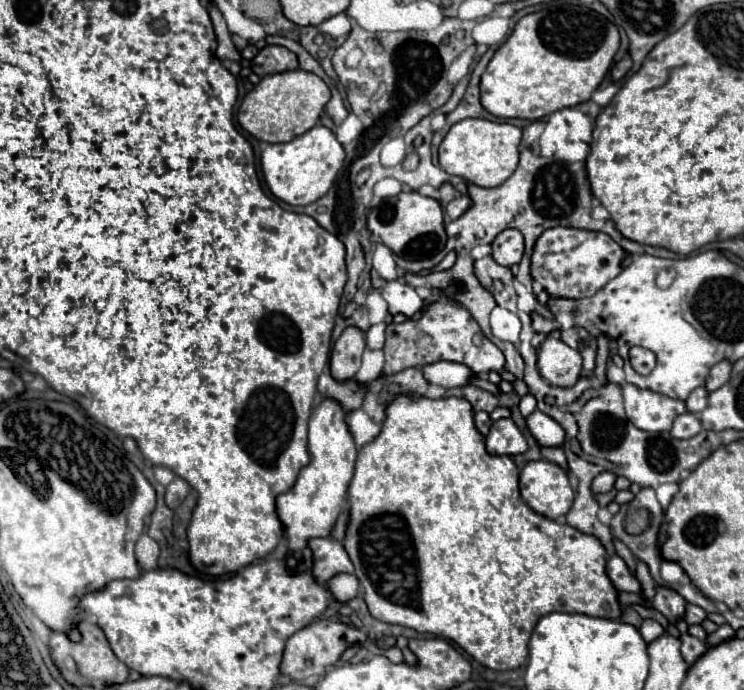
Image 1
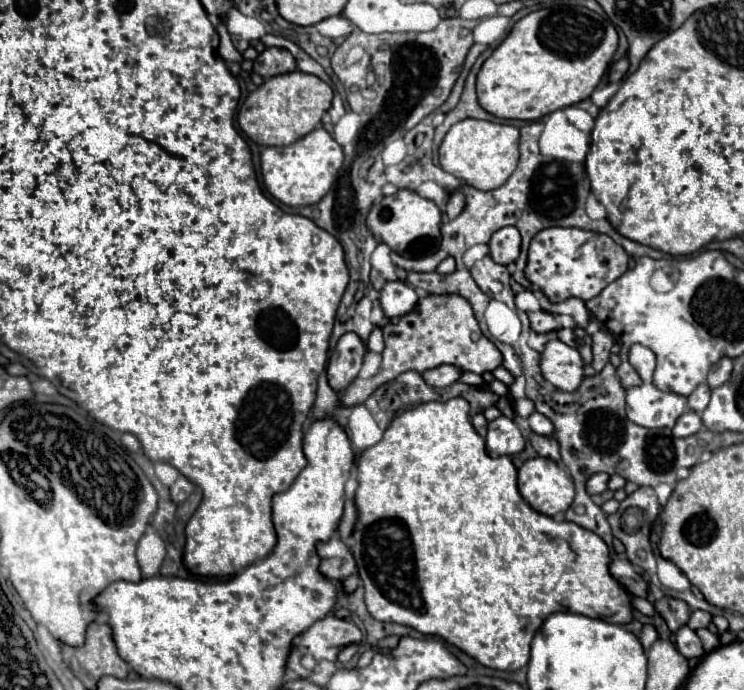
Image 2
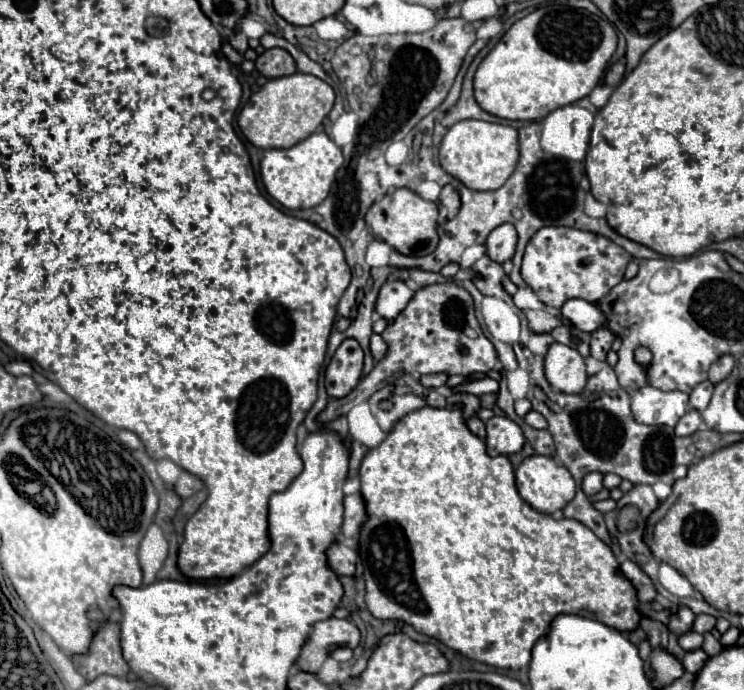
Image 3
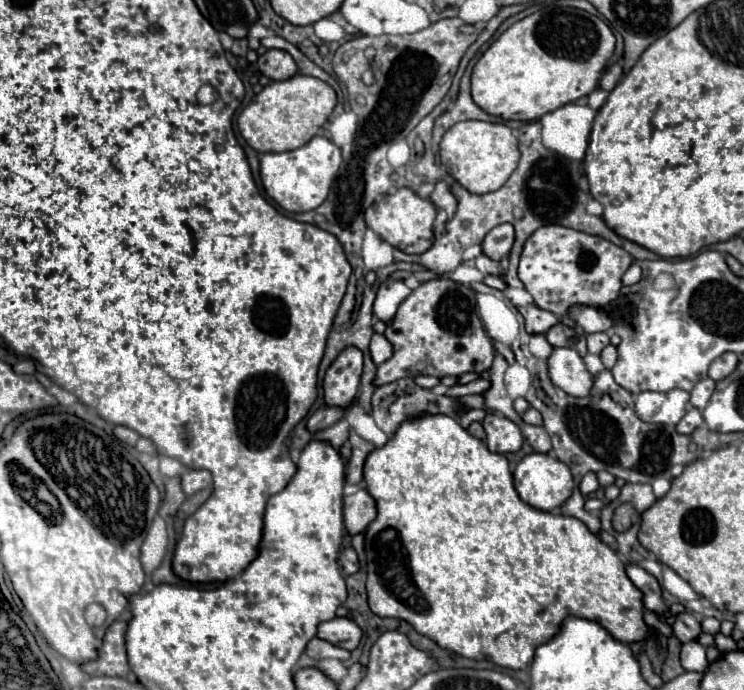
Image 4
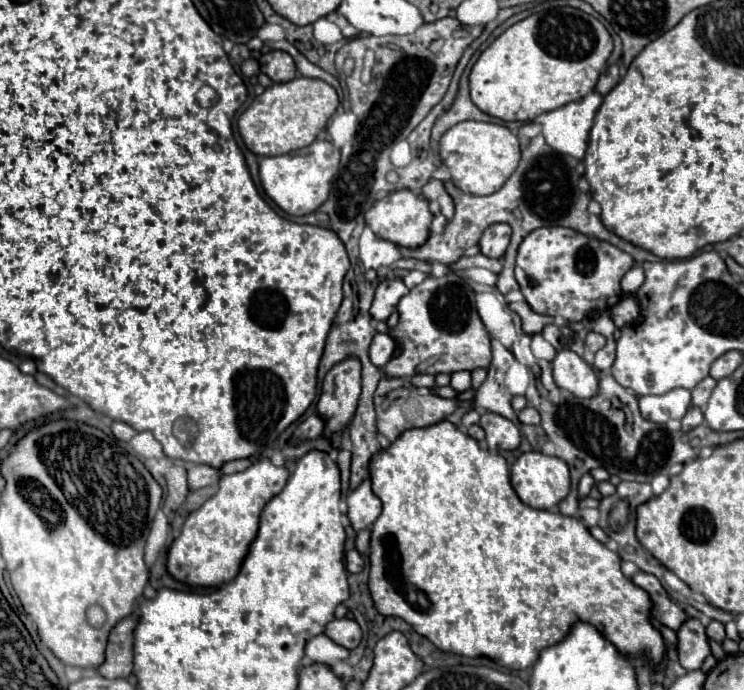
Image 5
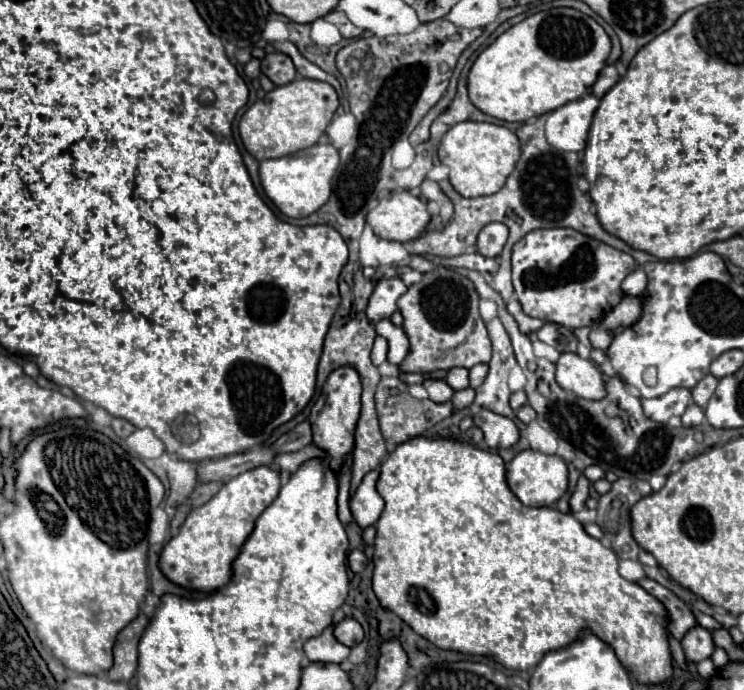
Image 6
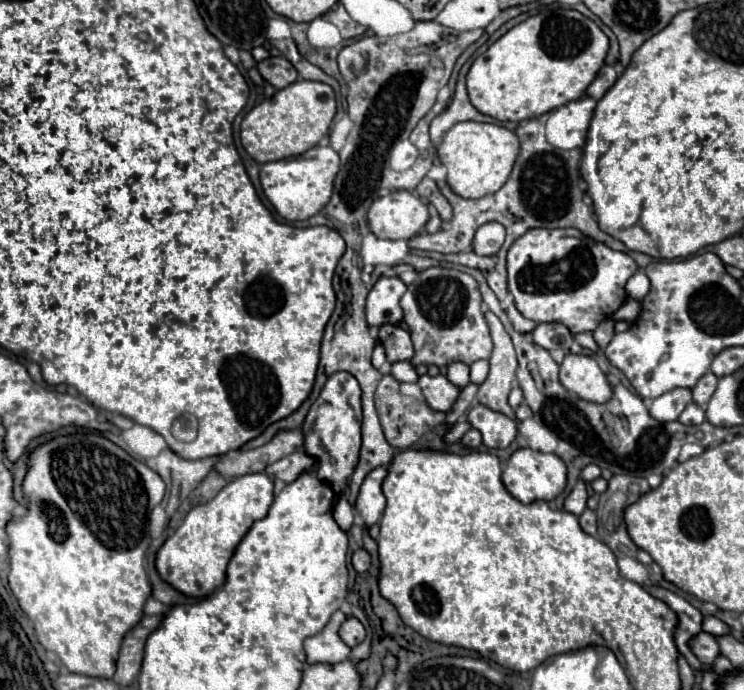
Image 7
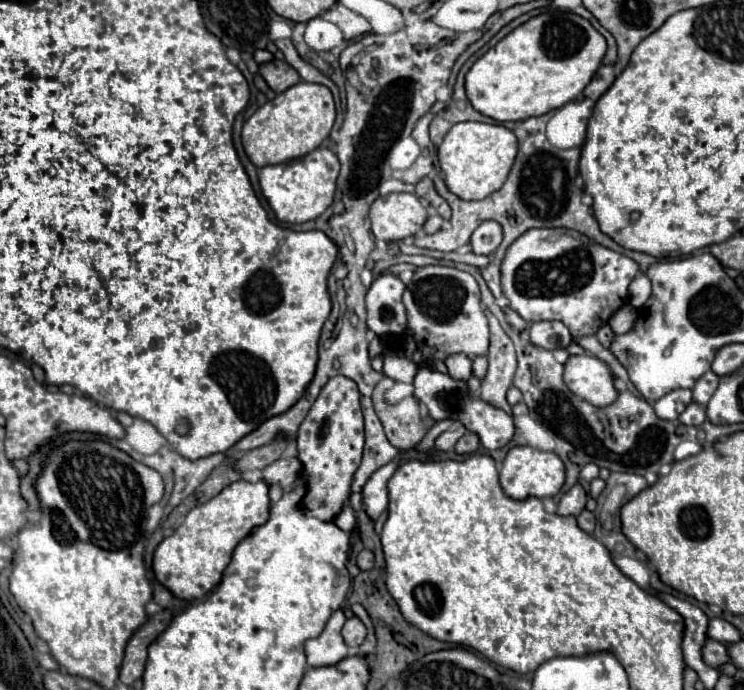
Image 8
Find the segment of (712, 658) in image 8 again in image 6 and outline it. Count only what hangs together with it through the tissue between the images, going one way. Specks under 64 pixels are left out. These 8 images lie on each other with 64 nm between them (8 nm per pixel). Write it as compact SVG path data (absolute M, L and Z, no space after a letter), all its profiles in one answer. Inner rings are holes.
M700 626L692 628L684 638L682 638L682 648L686 652L686 660L690 660L692 664L710 658L714 652L714 640L712 634Z

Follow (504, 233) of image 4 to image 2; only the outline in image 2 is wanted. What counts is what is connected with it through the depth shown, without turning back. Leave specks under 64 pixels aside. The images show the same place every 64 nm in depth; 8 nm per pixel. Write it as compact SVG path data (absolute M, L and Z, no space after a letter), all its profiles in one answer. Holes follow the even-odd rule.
M504 226L492 234L488 248L494 262L510 264L520 254L520 232L514 226Z

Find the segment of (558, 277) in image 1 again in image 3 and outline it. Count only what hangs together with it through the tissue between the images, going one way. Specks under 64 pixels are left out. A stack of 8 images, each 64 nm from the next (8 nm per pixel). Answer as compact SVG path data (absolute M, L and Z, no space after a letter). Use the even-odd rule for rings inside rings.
M544 226L526 246L522 278L544 306L560 310L564 302L572 298L582 298L592 304L602 300L616 284L620 284L630 260L632 256L624 248L604 236L568 226Z

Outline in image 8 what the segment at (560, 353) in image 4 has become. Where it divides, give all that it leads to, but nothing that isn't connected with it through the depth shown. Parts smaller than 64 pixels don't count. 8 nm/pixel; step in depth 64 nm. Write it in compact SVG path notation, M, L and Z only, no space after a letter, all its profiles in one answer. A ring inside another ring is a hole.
M570 356L564 364L564 382L576 396L598 408L612 404L618 396L610 366L596 356Z

